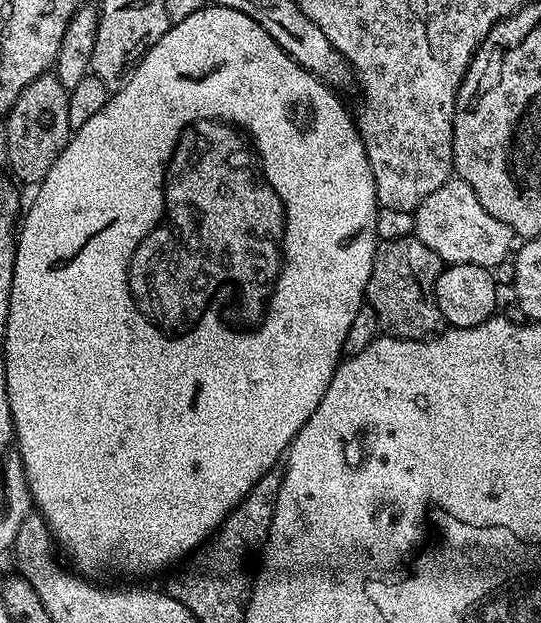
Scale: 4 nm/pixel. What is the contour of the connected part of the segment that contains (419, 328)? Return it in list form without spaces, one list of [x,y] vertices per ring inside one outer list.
[[[415,234],[398,241],[380,241],[370,269],[366,303],[374,309],[381,332],[393,339],[432,338],[441,330],[442,320],[436,304],[436,282],[442,270],[442,261],[434,249],[426,249]]]

